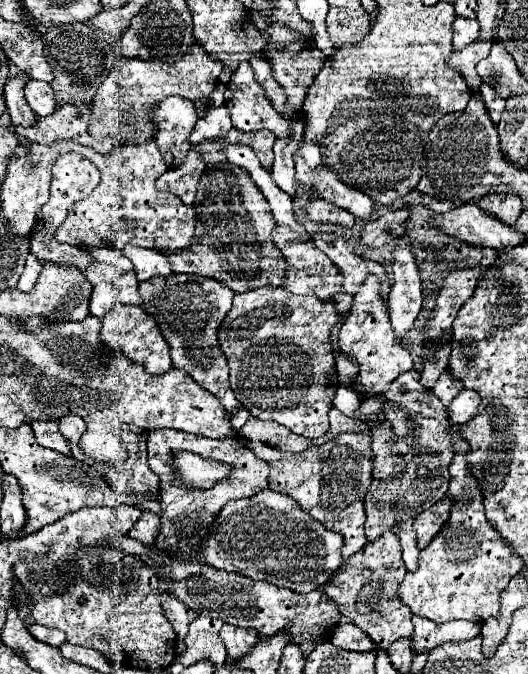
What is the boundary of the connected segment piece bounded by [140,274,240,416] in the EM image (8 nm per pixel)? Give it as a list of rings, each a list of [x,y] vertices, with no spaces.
[[[172,274],[140,282],[140,294],[144,298],[144,310],[154,316],[166,342],[170,344],[174,368],[186,370],[202,388],[212,392],[226,406],[228,416],[232,416],[240,402],[230,388],[228,364],[216,340],[218,326],[226,312],[230,312],[234,298],[232,290],[210,278],[200,278],[194,274]]]

